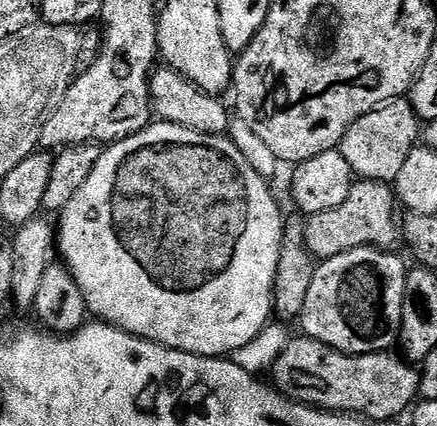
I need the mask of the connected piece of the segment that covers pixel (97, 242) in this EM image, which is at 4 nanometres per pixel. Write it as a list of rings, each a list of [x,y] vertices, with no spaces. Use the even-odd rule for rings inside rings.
[[[152,122],[145,130],[123,139],[120,143],[110,144],[100,154],[93,173],[81,185],[81,190],[65,205],[57,219],[57,255],[67,272],[77,283],[85,299],[88,312],[96,320],[105,322],[110,327],[158,343],[174,351],[184,351],[194,355],[229,357],[237,349],[249,345],[257,333],[267,326],[273,315],[272,291],[277,275],[277,263],[281,254],[284,212],[279,212],[279,203],[270,191],[268,180],[261,178],[243,162],[237,145],[226,134],[202,135],[185,129],[181,125]]]

